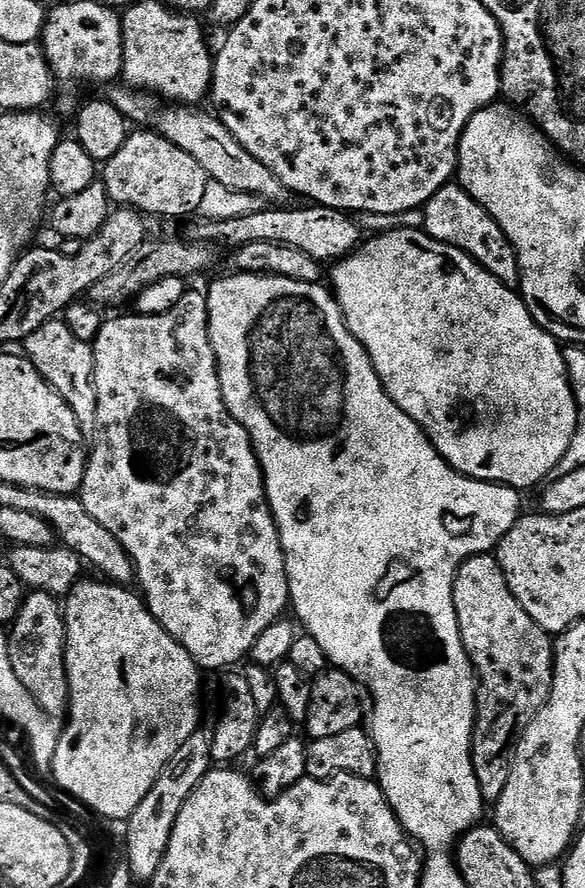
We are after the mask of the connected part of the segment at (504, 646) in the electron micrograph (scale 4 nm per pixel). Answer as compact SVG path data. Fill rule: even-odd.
M495 555L471 556L456 571L456 581L452 587L454 610L460 627L460 637L468 660L472 663L478 681L476 694L476 730L472 738L472 765L478 778L478 786L482 790L485 802L495 802L502 798L502 790L506 790L506 782L510 782L512 761L524 731L534 722L534 718L544 708L552 689L552 650L553 637L514 598L506 578L502 574L502 566Z

